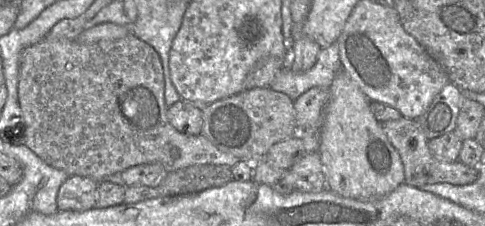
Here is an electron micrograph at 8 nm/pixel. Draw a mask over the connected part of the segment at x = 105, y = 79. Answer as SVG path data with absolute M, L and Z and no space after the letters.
M132 33L127 35L126 37L116 39L116 40L106 40L106 41L100 41L97 43L93 44L82 44L79 43L76 40L69 40L69 39L47 39L44 38L42 41L26 47L20 54L20 60L19 60L19 81L18 81L18 101L19 101L19 106L22 111L22 116L23 116L23 132L22 136L20 139L19 135L17 136L17 141L19 144L27 146L29 149L31 149L40 159L42 159L46 164L59 169L66 174L71 176L80 176L80 177L85 177L92 179L97 182L102 182L104 179L107 177L114 175L114 174L120 174L124 170L142 165L142 164L152 164L152 163L158 163L161 164L168 172L183 169L189 166L194 166L194 165L215 165L215 166L226 166L226 167L233 167L235 164L240 162L241 160L237 158L236 156L223 152L219 150L215 145L213 145L207 138L205 138L202 135L197 135L197 136L191 136L191 135L186 135L183 133L180 133L177 131L168 121L167 118L167 110L169 107L166 106L165 99L164 99L164 76L163 76L163 68L162 68L162 63L160 60L159 55L157 52L147 43L141 41L137 37L135 37Z

